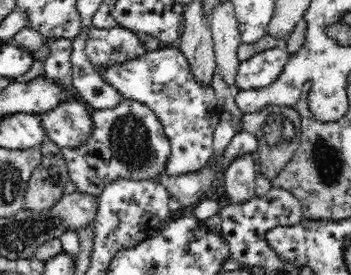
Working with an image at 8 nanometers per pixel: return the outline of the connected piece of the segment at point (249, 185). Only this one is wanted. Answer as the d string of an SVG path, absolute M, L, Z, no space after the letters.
M245 155L230 164L224 175L224 196L229 204L242 205L255 196L256 160Z

